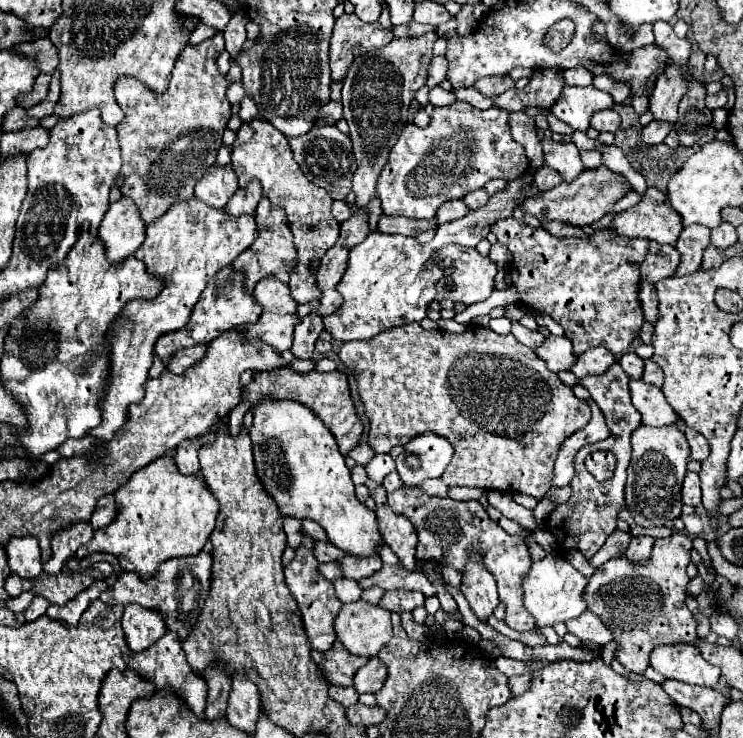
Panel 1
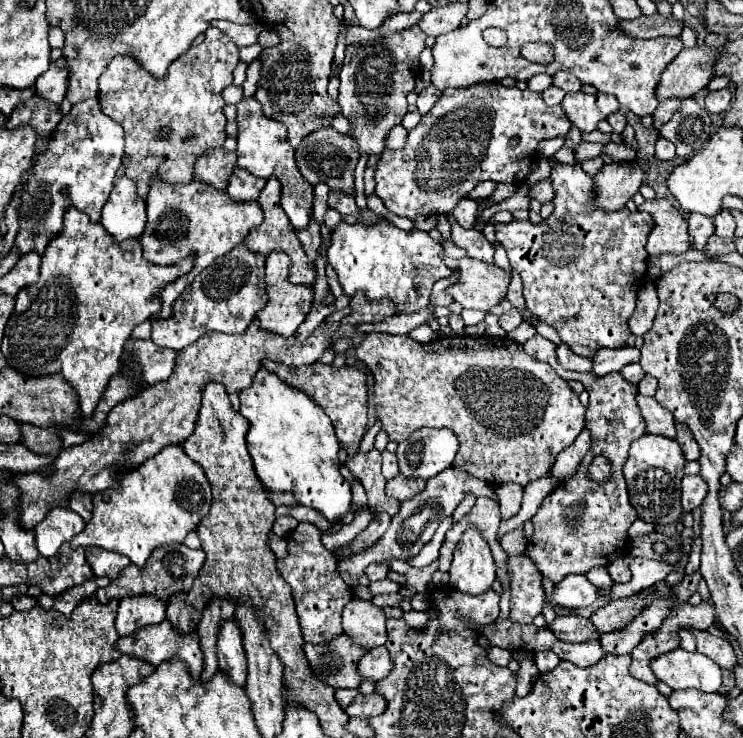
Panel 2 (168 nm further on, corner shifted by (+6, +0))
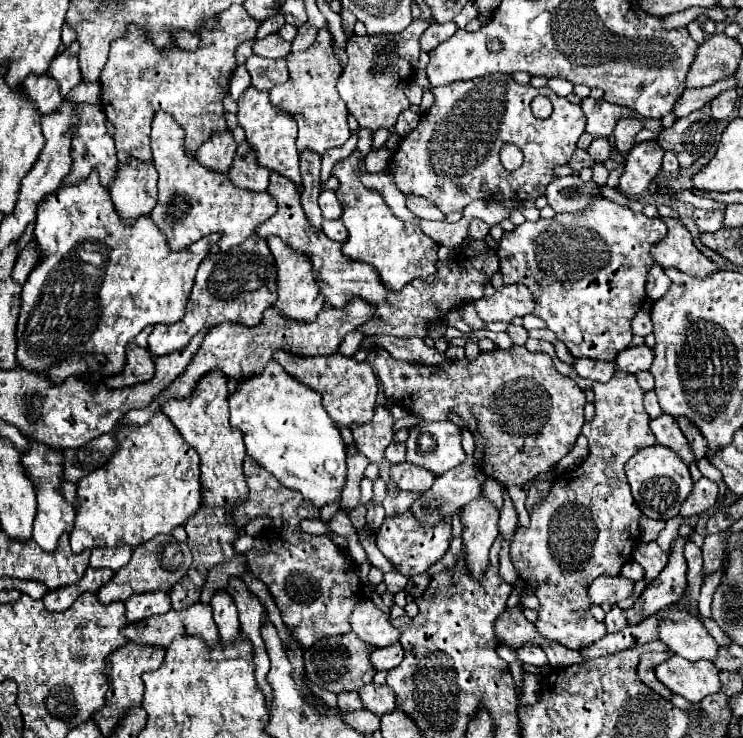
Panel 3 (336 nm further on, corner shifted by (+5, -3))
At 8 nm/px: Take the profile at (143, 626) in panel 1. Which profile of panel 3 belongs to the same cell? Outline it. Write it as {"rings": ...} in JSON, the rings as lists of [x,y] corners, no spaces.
{"rings":[[[145,592],[131,596],[125,602],[125,606],[127,606],[127,620],[137,622],[153,614],[165,614],[167,610],[171,610],[171,600],[167,592]]]}

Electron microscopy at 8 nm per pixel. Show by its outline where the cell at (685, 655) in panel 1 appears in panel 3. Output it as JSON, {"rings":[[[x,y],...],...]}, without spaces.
{"rings":[[[671,654],[661,666],[655,668],[655,674],[673,694],[687,698],[693,704],[721,690],[719,670],[711,660],[691,662]]]}

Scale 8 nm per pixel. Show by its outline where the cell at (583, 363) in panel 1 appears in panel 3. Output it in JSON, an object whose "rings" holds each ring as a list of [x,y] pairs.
{"rings":[[[637,346],[637,348],[627,348],[623,352],[617,354],[617,370],[625,370],[625,372],[641,372],[641,370],[649,370],[651,362],[653,362],[653,348],[649,346]]]}

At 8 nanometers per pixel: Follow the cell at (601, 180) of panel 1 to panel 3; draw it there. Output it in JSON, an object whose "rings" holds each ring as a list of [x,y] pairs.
{"rings":[[[657,140],[649,142],[639,142],[637,146],[631,148],[625,160],[625,170],[619,180],[619,192],[637,196],[641,194],[651,180],[659,174],[661,162],[663,162],[665,150],[657,144]]]}

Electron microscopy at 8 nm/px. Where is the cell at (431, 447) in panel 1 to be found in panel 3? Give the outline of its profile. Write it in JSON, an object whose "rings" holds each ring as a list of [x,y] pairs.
{"rings":[[[421,422],[407,438],[407,462],[431,470],[435,476],[465,462],[461,428],[453,422]]]}

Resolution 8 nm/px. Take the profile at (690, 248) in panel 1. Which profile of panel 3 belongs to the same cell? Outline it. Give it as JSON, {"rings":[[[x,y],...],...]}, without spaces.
{"rings":[[[695,210],[693,218],[695,218],[695,224],[699,226],[699,232],[717,232],[723,226],[723,212]]]}

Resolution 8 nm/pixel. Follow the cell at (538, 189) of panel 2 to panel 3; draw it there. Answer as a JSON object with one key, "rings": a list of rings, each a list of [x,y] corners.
{"rings":[[[577,174],[555,178],[545,190],[549,206],[555,212],[581,212],[597,194],[601,194],[601,188],[593,180],[583,182]]]}

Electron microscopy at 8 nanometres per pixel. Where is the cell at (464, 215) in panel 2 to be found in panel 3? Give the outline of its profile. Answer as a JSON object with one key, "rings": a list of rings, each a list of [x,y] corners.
{"rings":[[[473,220],[471,222],[471,230],[469,230],[469,236],[473,240],[485,240],[485,236],[489,234],[489,224],[481,222],[481,220]]]}

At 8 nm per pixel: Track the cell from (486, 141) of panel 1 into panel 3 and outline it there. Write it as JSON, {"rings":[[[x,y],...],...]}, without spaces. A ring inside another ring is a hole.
{"rings":[[[493,74],[483,76],[469,82],[457,82],[447,84],[441,88],[431,88],[435,102],[433,106],[421,114],[419,126],[415,126],[413,132],[409,132],[407,138],[401,140],[399,148],[395,150],[395,156],[391,160],[391,172],[395,178],[395,184],[399,190],[407,196],[409,192],[419,194],[433,202],[443,214],[463,210],[473,200],[537,200],[545,194],[547,184],[555,178],[553,168],[569,164],[579,136],[585,132],[585,114],[579,104],[571,104],[567,98],[557,96],[551,88],[533,88],[531,84],[517,84],[509,74]],[[537,94],[545,94],[553,102],[555,114],[547,120],[537,120],[531,114],[531,100]],[[505,144],[521,146],[523,152],[523,166],[515,172],[507,172],[499,160],[499,150]]]}

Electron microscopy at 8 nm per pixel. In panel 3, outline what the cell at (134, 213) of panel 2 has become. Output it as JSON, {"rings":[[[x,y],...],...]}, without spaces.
{"rings":[[[137,158],[119,164],[109,192],[123,224],[131,226],[157,204],[157,170],[151,162],[141,162]]]}

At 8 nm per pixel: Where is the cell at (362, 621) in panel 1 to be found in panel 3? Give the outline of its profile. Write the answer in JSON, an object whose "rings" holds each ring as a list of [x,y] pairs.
{"rings":[[[369,598],[355,606],[351,614],[351,628],[363,642],[379,648],[397,642],[401,636],[401,628],[395,628],[389,614],[377,608]]]}

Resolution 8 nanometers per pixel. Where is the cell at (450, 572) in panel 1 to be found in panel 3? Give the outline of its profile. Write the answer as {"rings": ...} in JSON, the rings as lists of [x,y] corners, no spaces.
{"rings":[[[487,480],[487,482],[483,484],[483,494],[485,494],[497,508],[501,508],[501,492],[503,492],[503,486],[501,486],[499,482],[495,482],[495,480]]]}

